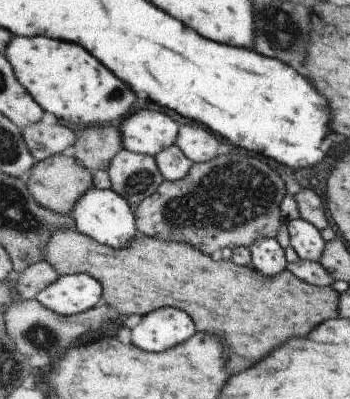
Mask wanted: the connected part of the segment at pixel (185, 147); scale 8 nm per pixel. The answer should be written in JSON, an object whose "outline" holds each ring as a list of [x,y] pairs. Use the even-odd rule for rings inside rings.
{"outline":[[[197,123],[180,125],[180,134],[177,136],[176,145],[194,163],[213,160],[225,149],[221,148],[221,142],[215,138],[213,132],[205,130]]]}

